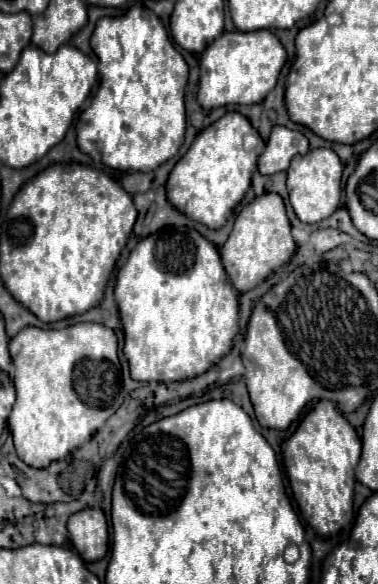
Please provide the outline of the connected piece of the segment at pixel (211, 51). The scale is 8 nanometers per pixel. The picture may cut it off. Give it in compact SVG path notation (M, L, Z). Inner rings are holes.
M271 30L223 32L201 54L201 76L199 76L197 102L205 110L225 106L225 104L263 102L267 92L275 88L275 82L285 64L285 58L287 58L287 52Z

